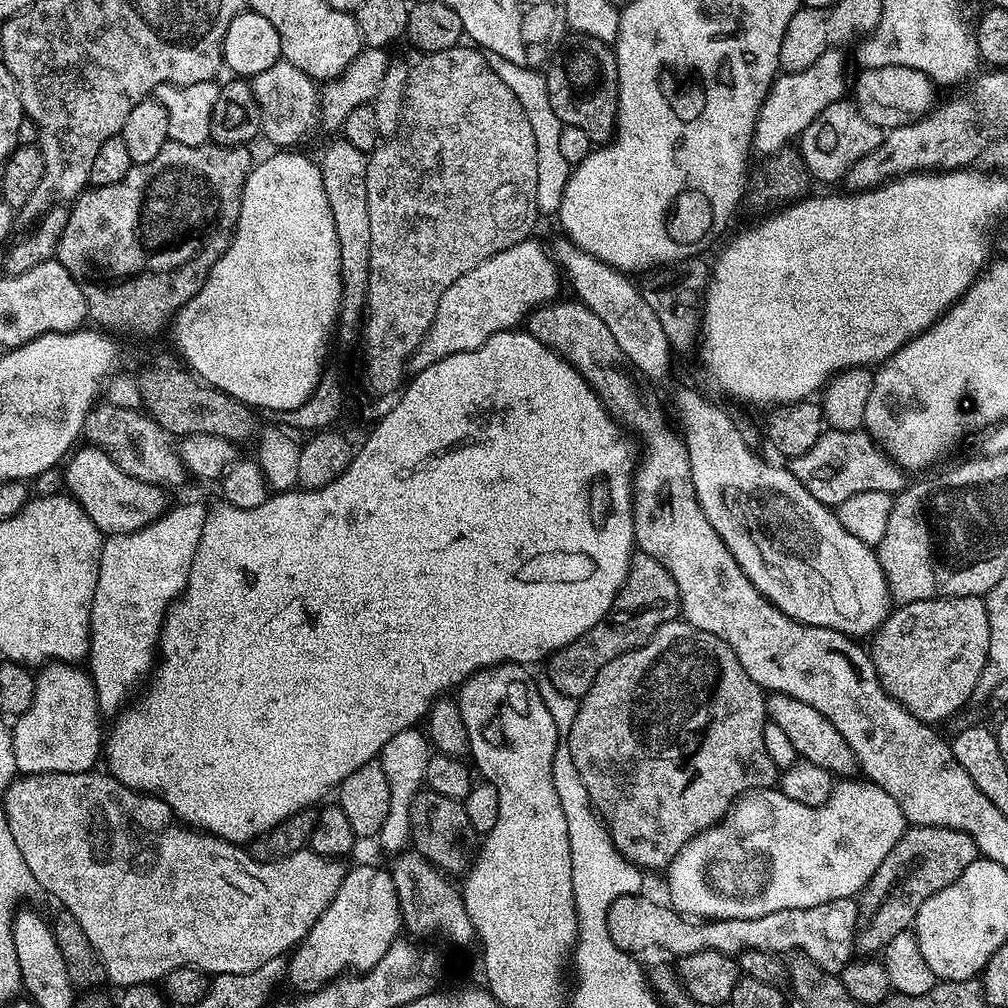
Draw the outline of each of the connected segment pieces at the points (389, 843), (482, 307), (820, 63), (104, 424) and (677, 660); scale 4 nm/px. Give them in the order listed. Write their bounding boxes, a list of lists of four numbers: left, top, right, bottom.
[[378,726,430,854],[411,238,558,373],[752,47,846,156],[83,403,186,487],[566,618,778,870]]

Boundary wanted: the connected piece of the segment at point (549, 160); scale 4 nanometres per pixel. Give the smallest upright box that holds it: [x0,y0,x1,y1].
[487,53,570,217]

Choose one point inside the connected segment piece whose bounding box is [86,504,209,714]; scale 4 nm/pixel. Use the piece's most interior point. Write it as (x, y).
(141, 573)

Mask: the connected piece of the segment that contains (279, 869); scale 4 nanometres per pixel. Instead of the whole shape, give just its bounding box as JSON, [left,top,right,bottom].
[2,772,346,989]

